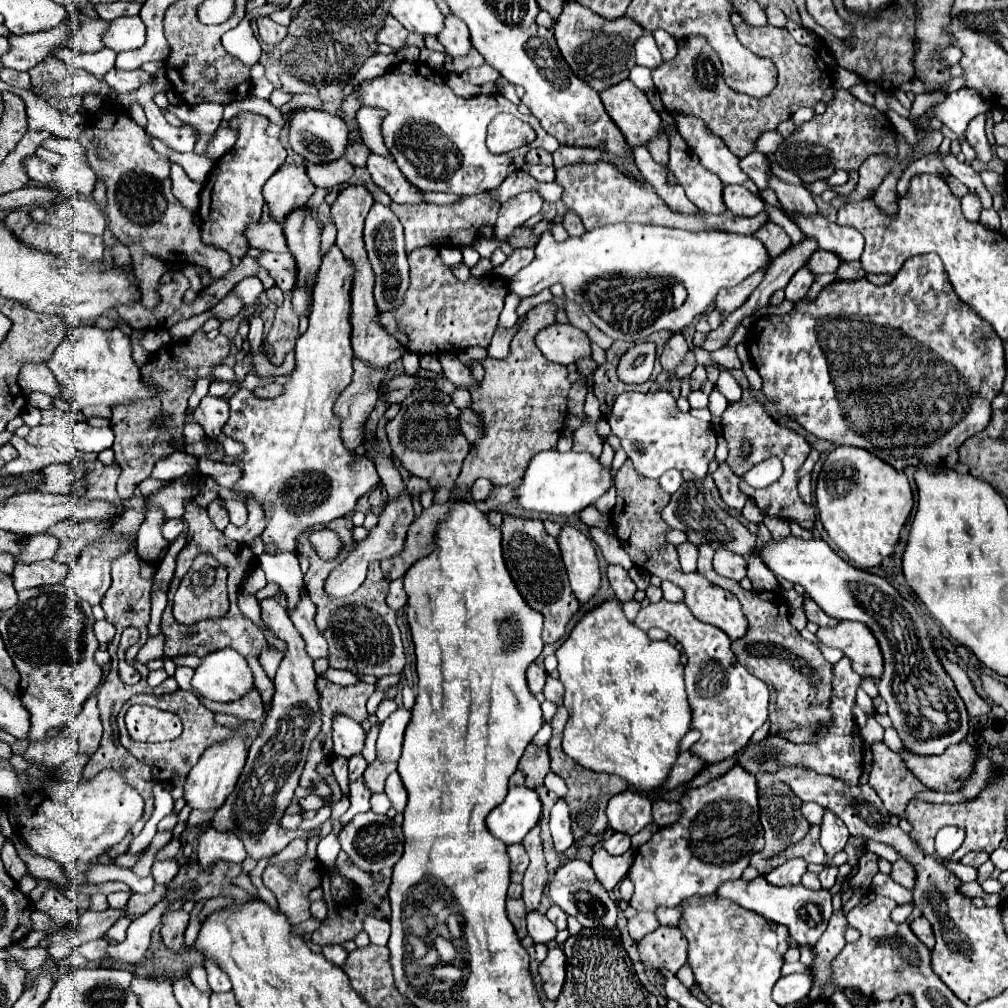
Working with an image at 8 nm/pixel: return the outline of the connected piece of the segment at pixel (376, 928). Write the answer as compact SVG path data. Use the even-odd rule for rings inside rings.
M369 918L369 920L365 922L365 932L369 934L371 944L385 946L390 937L391 927L387 920Z

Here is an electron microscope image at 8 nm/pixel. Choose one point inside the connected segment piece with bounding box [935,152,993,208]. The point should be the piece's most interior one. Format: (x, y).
(964, 172)

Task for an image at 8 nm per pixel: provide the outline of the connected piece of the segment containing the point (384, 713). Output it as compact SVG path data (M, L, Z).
M383 700L381 704L379 704L379 708L377 708L377 718L379 718L379 722L383 722L391 712L395 712L397 710L397 702L395 700Z

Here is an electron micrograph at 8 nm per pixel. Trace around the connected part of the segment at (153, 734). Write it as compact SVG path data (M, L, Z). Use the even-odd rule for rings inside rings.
M131 706L125 714L127 732L137 742L165 742L181 734L181 720L173 712L151 706Z

